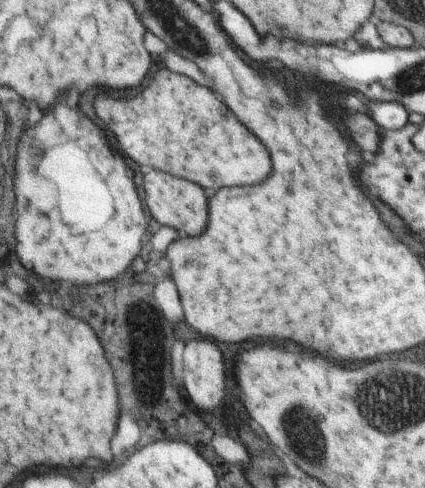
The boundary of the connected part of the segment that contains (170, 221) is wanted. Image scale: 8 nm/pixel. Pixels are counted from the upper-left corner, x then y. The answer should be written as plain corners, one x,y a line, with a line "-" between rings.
152,170
150,176
144,178
144,200
146,200
146,208
149,208
150,214
157,224
171,226
184,236
202,234
202,230
208,222
204,190
198,184
176,178
172,174

